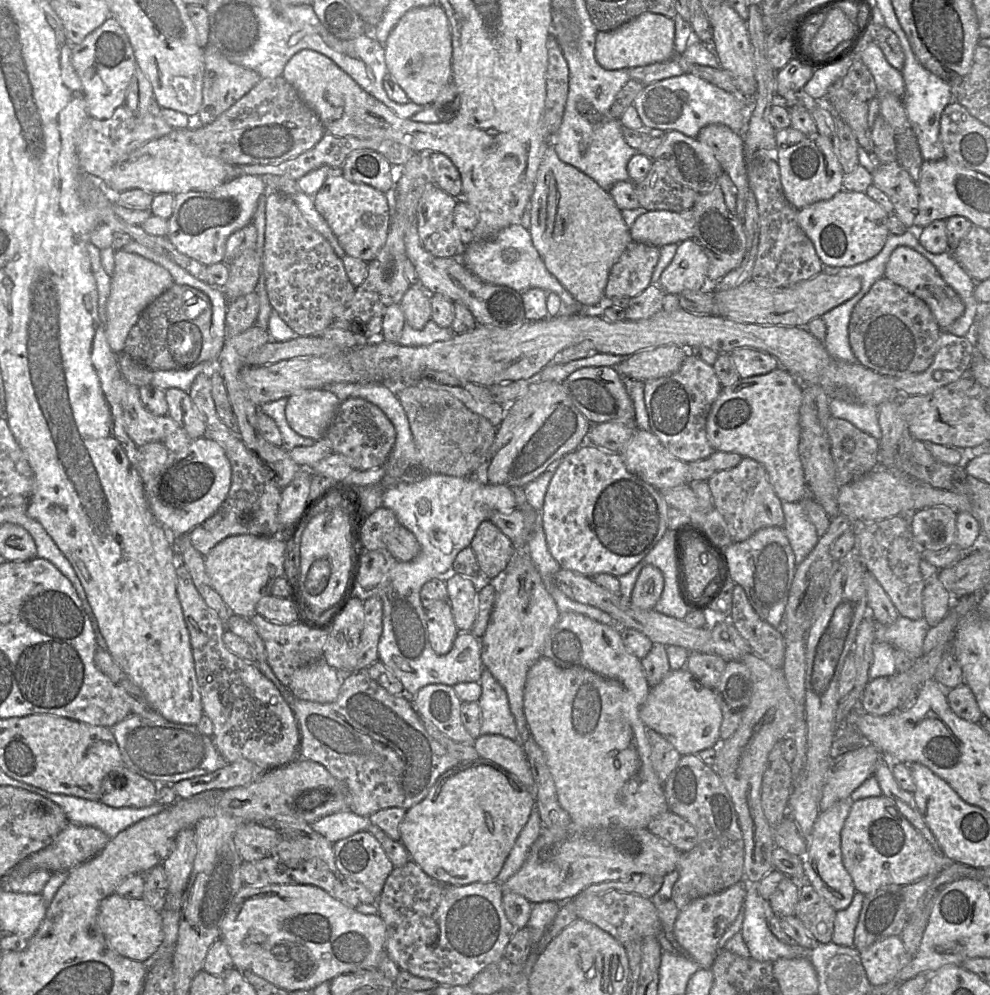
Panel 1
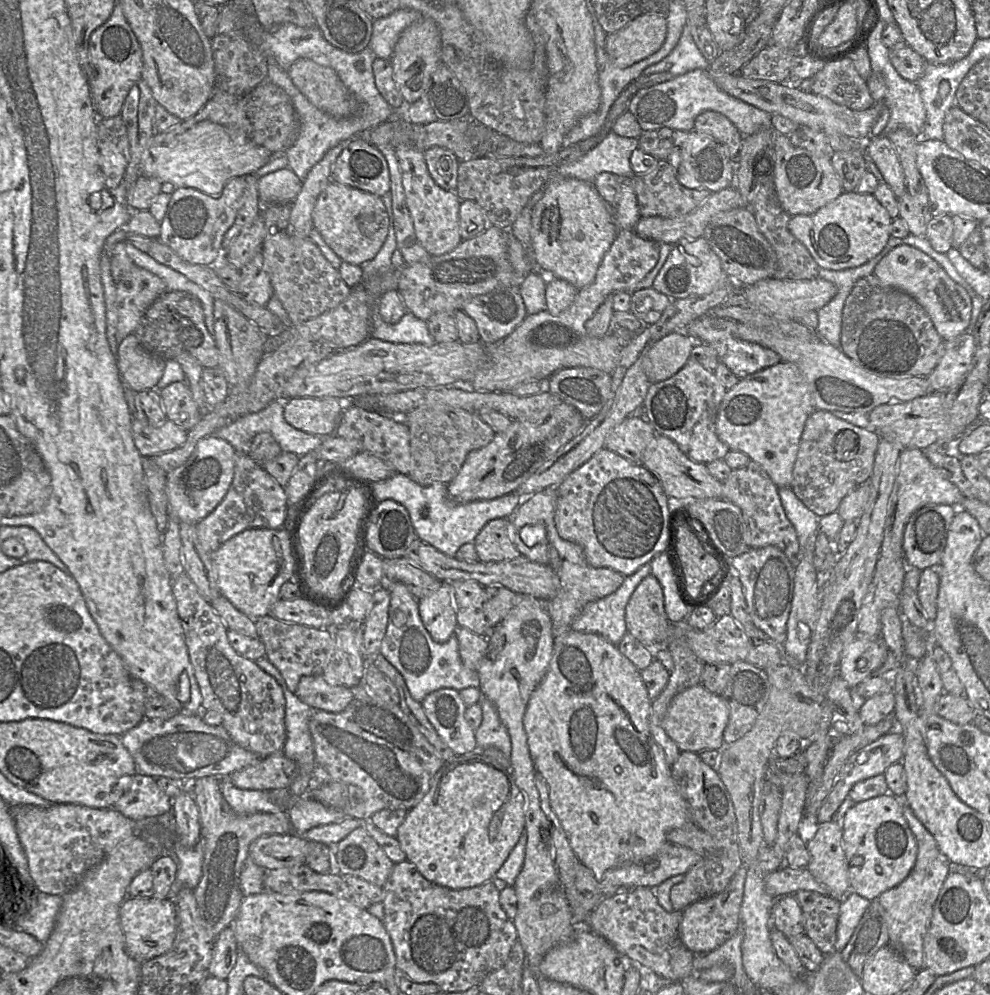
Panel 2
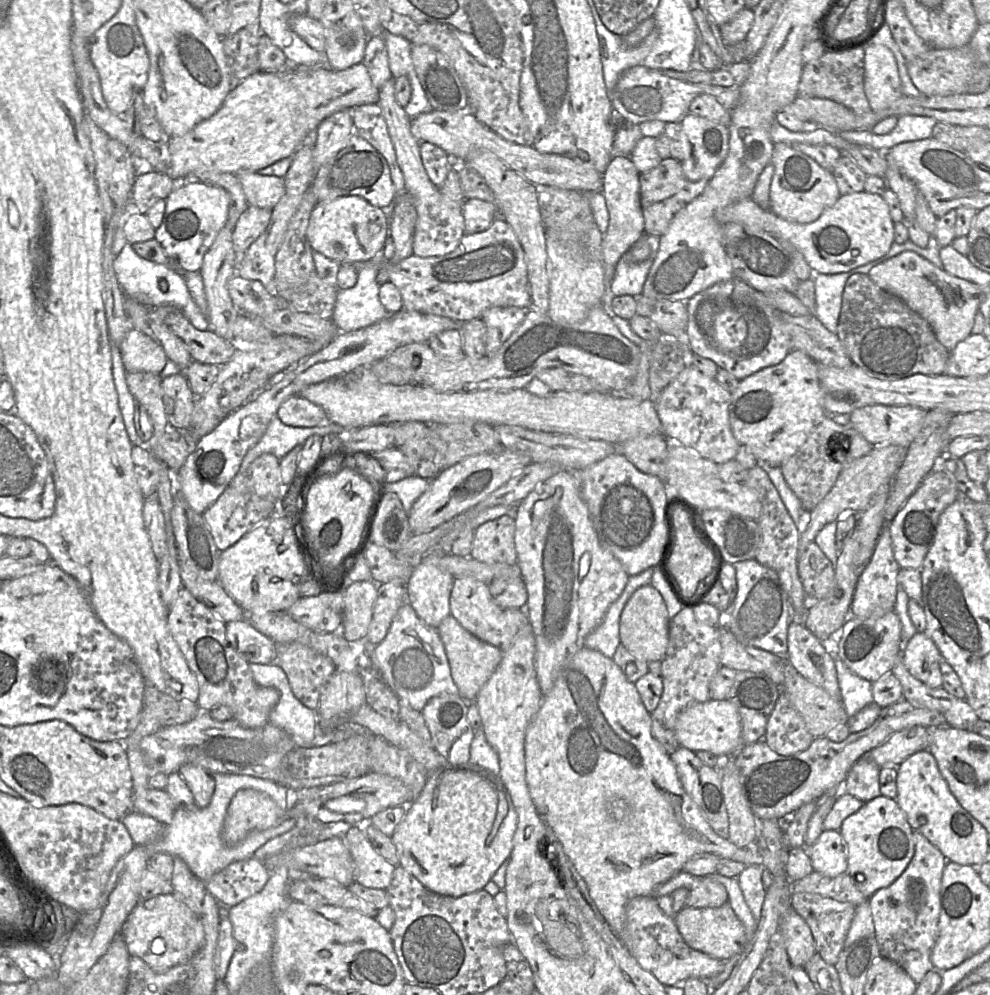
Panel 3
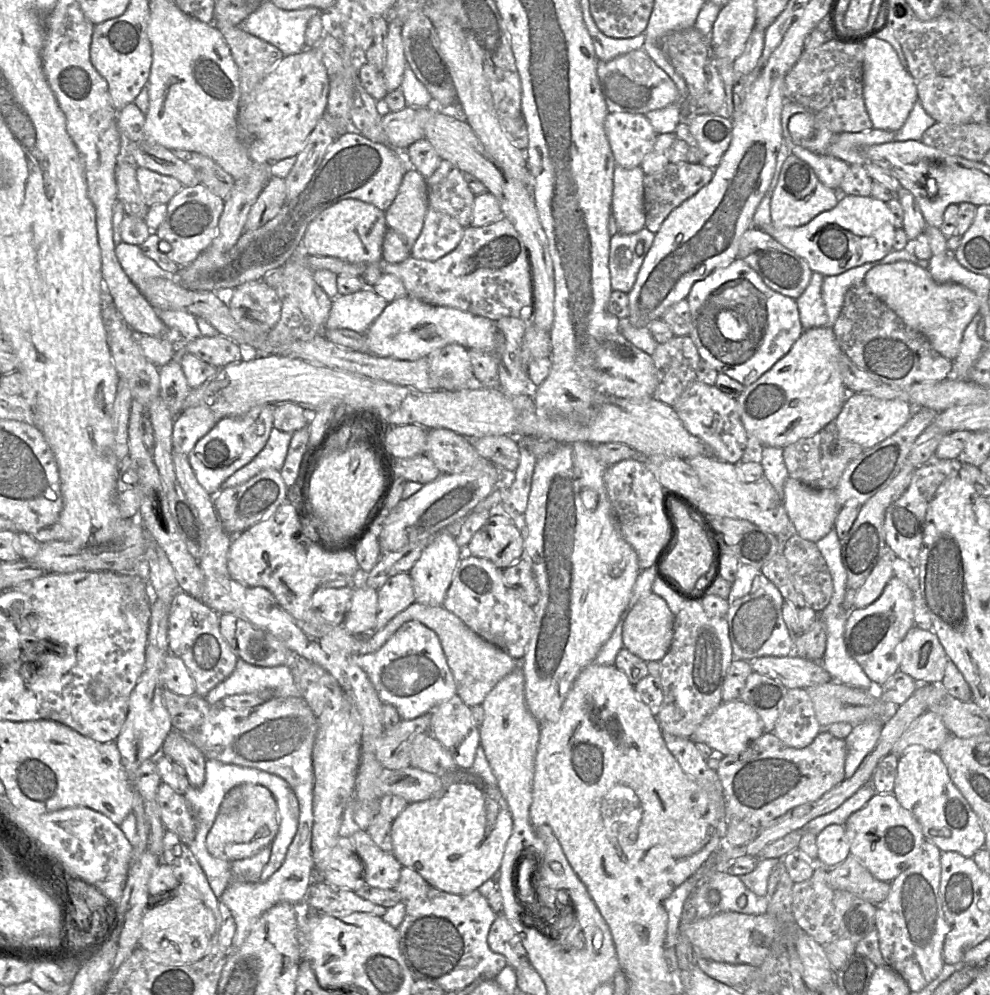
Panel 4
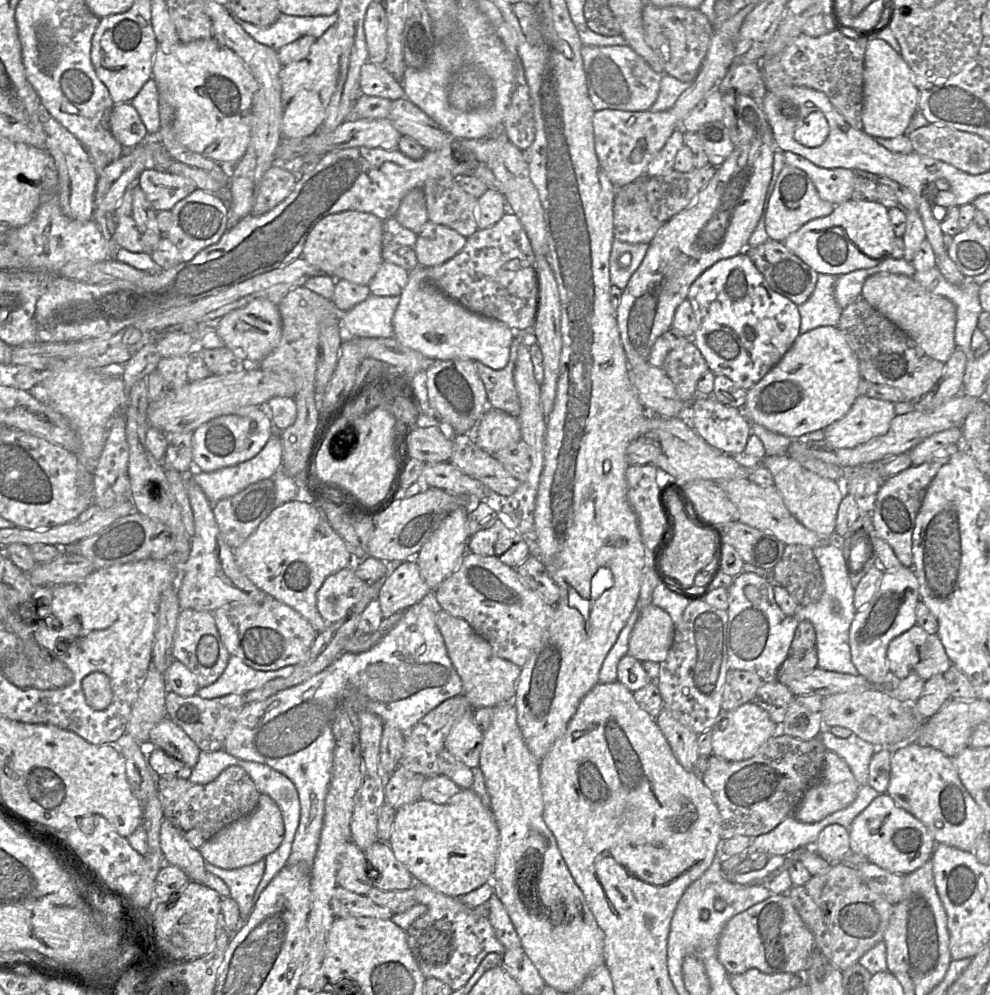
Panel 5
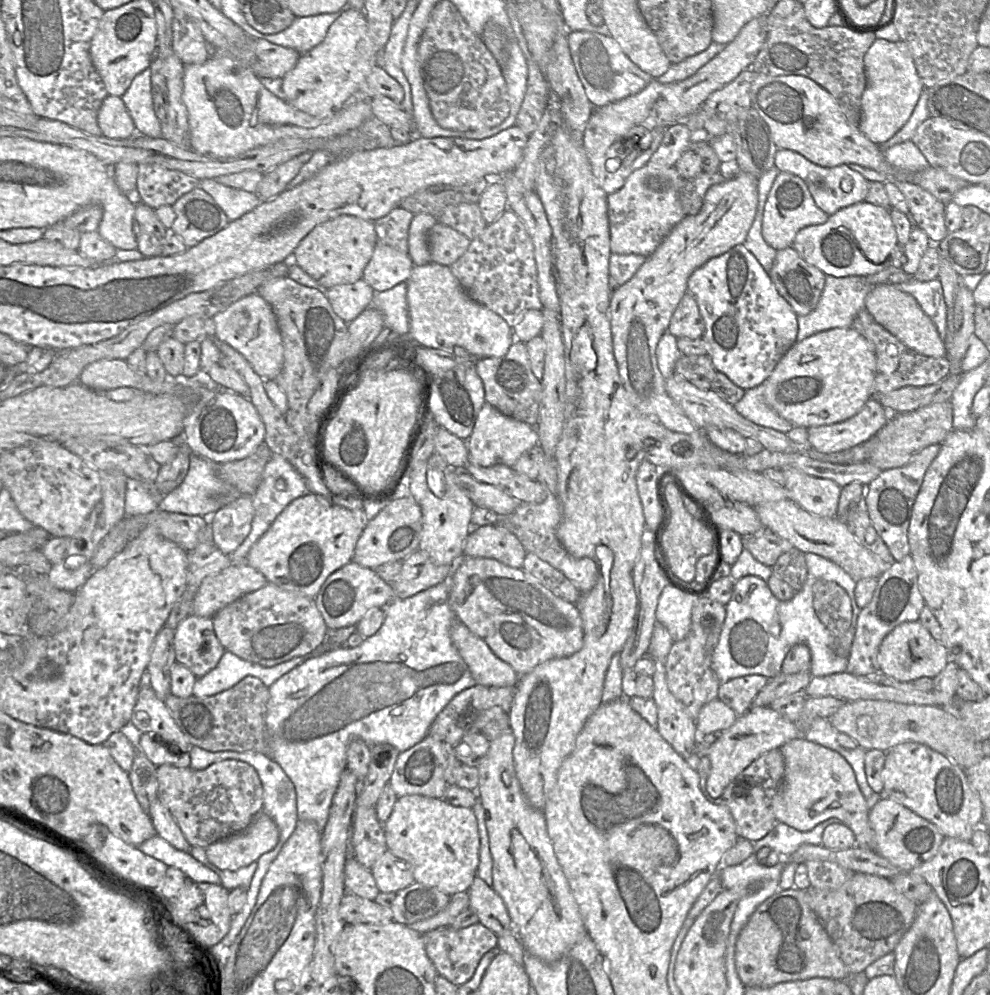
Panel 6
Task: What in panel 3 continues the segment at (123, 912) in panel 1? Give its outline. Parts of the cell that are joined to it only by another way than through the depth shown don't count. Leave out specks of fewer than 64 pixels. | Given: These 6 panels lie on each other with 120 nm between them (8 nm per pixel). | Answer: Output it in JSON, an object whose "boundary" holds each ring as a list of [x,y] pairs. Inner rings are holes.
{"boundary":[[[172,891],[141,900],[128,915],[121,936],[130,956],[140,958],[156,972],[165,972],[200,950],[204,929],[195,913]]]}

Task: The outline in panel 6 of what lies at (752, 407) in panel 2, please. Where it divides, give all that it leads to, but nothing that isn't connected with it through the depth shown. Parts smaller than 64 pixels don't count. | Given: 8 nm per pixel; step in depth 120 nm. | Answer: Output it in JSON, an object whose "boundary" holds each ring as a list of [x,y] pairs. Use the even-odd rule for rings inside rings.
{"boundary":[[[833,328],[796,342],[764,382],[767,404],[793,426],[805,428],[845,421],[857,414],[872,397],[876,357],[868,341],[853,328]]]}

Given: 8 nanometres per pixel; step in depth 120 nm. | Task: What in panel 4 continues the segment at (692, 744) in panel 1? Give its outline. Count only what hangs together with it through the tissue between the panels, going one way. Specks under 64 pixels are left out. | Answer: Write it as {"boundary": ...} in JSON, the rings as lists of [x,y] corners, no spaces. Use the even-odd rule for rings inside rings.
{"boundary":[[[740,700],[722,702],[697,727],[691,739],[705,743],[722,756],[732,756],[743,752],[748,745],[764,733],[763,722],[758,714]]]}

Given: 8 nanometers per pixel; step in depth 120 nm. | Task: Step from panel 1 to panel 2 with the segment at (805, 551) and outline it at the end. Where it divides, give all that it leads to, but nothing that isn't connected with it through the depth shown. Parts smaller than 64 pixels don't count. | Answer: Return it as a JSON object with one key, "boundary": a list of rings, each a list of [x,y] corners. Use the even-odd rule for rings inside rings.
{"boundary":[[[780,487],[778,492],[785,514],[795,528],[803,549],[819,531],[819,517],[804,505],[791,487]]]}

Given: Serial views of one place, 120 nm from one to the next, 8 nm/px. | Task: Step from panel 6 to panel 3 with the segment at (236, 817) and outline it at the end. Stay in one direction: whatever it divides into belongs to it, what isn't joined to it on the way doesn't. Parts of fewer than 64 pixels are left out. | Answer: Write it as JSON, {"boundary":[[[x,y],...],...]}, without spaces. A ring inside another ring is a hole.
{"boundary":[[[132,786],[132,811],[152,817],[167,826],[172,822],[176,809],[166,790],[149,787],[144,797],[138,797],[134,795]]]}

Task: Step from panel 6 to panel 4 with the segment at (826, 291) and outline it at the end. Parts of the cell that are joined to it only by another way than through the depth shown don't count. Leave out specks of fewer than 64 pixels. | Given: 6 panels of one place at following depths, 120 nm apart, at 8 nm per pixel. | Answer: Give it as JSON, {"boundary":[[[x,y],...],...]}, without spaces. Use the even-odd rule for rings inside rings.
{"boundary":[[[813,272],[809,285],[803,294],[796,299],[804,330],[828,325],[828,315],[822,297],[824,278],[824,275]]]}

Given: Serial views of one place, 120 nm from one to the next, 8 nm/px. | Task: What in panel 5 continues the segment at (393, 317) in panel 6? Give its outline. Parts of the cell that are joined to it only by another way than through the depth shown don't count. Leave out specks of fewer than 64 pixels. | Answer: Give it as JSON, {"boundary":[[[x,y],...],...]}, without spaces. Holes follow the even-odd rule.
{"boundary":[[[375,296],[341,313],[341,326],[347,336],[390,338],[394,337],[392,319],[400,296]]]}

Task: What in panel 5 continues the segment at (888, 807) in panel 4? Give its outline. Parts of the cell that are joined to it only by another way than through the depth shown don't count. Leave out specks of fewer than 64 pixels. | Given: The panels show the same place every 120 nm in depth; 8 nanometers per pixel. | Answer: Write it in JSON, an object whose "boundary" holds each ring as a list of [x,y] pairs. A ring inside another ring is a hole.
{"boundary":[[[881,794],[861,812],[849,827],[850,852],[864,856],[870,863],[899,875],[907,875],[931,859],[936,842],[928,828],[906,810],[898,807],[888,794]]]}

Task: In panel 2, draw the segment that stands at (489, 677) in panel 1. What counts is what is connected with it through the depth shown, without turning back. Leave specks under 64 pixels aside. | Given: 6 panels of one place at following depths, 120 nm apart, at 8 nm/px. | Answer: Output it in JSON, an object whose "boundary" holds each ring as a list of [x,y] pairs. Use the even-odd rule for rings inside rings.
{"boundary":[[[481,698],[482,722],[475,730],[478,749],[495,747],[508,756],[511,752],[511,740],[506,727],[501,722],[495,706],[486,698]]]}

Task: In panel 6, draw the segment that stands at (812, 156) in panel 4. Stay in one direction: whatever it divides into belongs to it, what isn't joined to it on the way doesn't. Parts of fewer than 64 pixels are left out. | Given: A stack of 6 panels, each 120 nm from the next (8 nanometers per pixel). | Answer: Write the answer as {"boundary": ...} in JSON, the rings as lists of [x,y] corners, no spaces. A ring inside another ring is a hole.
{"boundary":[[[778,149],[775,154],[774,166],[779,172],[790,173],[801,178],[807,185],[815,204],[828,215],[865,201],[868,192],[869,181],[845,164],[830,168],[822,167],[812,163],[795,151]]]}

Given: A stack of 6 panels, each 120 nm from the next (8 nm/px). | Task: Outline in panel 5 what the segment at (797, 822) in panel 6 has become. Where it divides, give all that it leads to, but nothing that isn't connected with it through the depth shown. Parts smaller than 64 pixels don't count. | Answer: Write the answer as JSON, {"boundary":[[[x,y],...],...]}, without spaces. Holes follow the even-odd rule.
{"boundary":[[[827,749],[820,777],[804,792],[792,815],[803,823],[818,822],[848,807],[856,799],[859,787],[848,764],[835,752]]]}

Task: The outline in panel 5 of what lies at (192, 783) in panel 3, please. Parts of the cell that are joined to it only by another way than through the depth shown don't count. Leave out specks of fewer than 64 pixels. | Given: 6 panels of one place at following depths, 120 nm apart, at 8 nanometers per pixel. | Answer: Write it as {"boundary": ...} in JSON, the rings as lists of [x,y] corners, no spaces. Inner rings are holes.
{"boundary":[[[168,716],[150,731],[151,745],[159,747],[172,758],[193,768],[199,758],[200,749],[186,732]]]}

